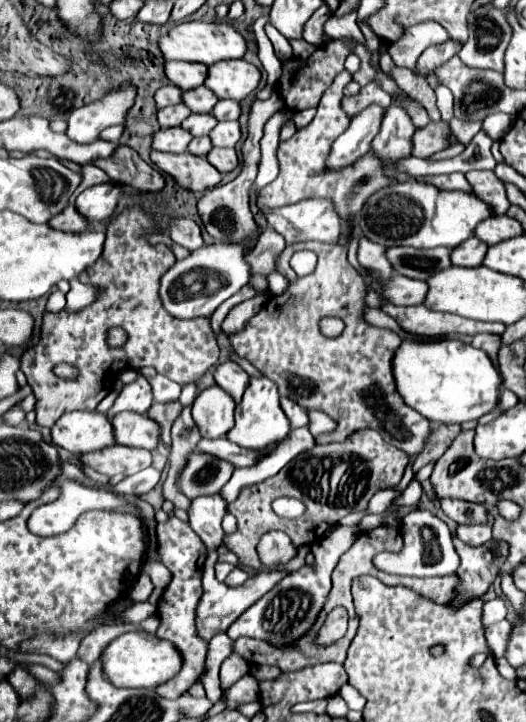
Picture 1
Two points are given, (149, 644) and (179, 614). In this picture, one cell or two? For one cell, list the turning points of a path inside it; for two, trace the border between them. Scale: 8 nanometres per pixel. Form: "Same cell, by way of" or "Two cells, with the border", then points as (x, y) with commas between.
Two cells, with the border (178, 672), (180, 667), (183, 666), (183, 659), (180, 657), (179, 651), (174, 647), (173, 643), (159, 638), (156, 634)

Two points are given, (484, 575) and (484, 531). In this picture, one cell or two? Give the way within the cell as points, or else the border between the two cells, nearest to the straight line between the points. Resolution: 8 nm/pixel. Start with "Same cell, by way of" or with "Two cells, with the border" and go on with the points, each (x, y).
Two cells, with the border (456, 534), (458, 534), (458, 537), (464, 543), (467, 543), (469, 546), (483, 546), (484, 543), (491, 542), (493, 538)

